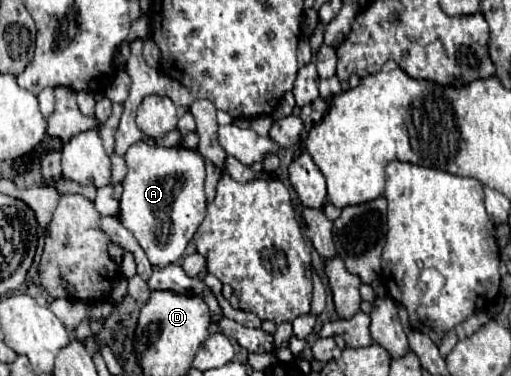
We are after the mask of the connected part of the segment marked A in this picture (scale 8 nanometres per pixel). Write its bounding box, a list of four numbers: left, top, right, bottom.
[120,144,206,268]

